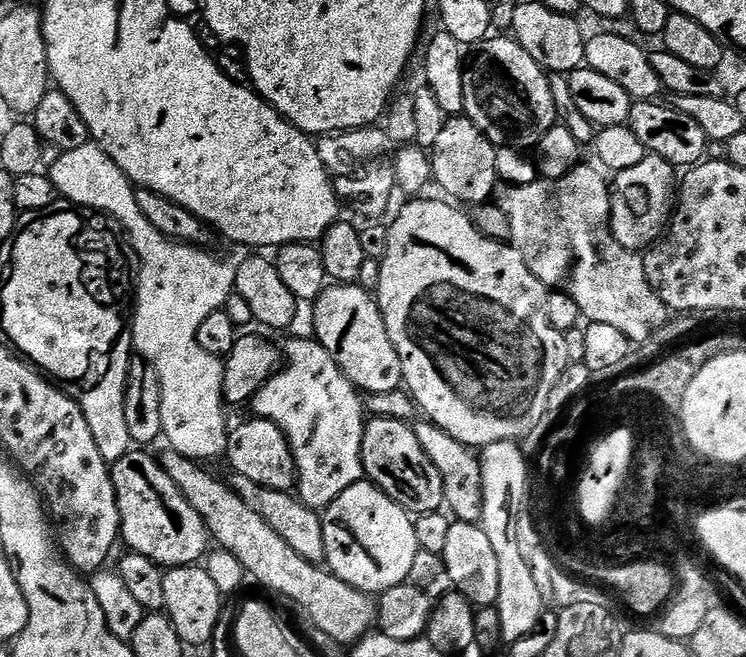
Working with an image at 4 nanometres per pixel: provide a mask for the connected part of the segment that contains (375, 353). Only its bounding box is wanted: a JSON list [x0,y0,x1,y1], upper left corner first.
[312,284,404,393]

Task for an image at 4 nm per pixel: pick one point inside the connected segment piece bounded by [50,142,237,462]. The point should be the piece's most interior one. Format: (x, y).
(179, 285)

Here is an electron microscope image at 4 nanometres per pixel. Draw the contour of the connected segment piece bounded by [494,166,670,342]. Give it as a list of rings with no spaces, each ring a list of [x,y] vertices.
[[[584,167],[570,170],[570,174],[560,180],[538,178],[530,186],[501,187],[494,197],[495,203],[500,204],[506,218],[510,218],[511,243],[519,248],[526,266],[530,266],[545,288],[570,294],[570,298],[578,302],[585,321],[615,326],[633,342],[646,341],[670,319],[670,313],[646,278],[643,255],[626,250],[614,238],[612,193],[609,181],[604,181],[605,173],[599,167]]]

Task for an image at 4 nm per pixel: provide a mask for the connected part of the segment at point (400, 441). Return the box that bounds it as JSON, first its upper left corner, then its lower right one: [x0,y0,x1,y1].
[362,416,445,514]

